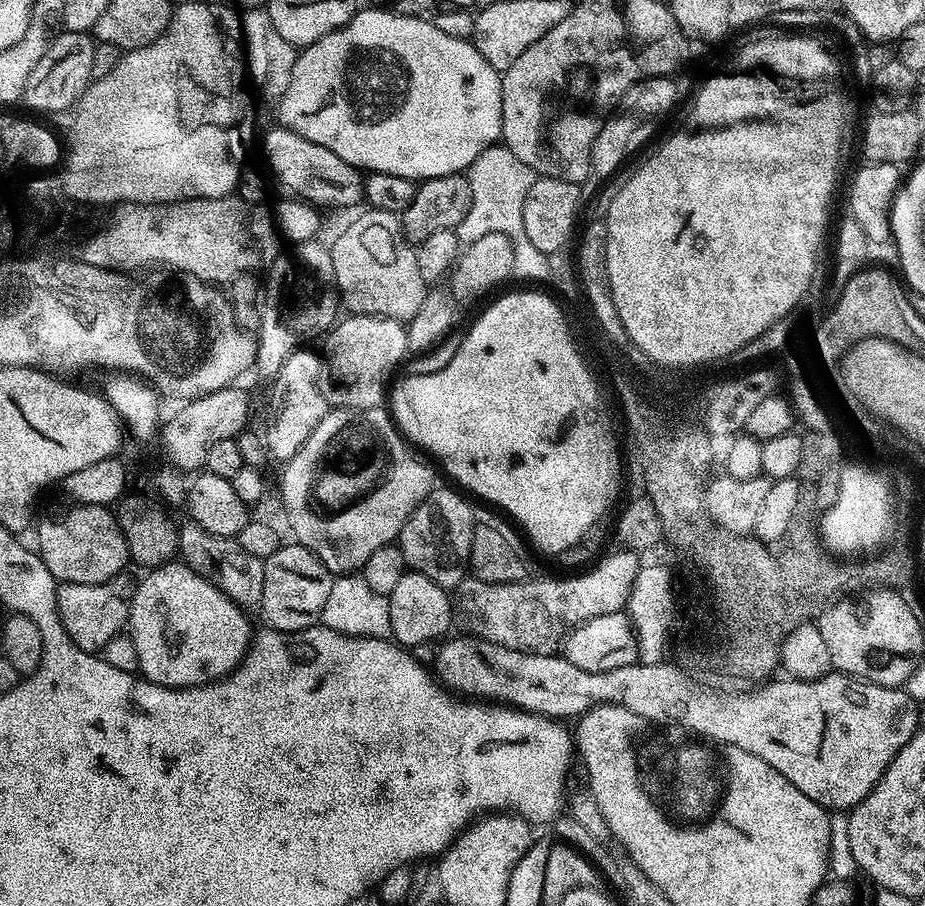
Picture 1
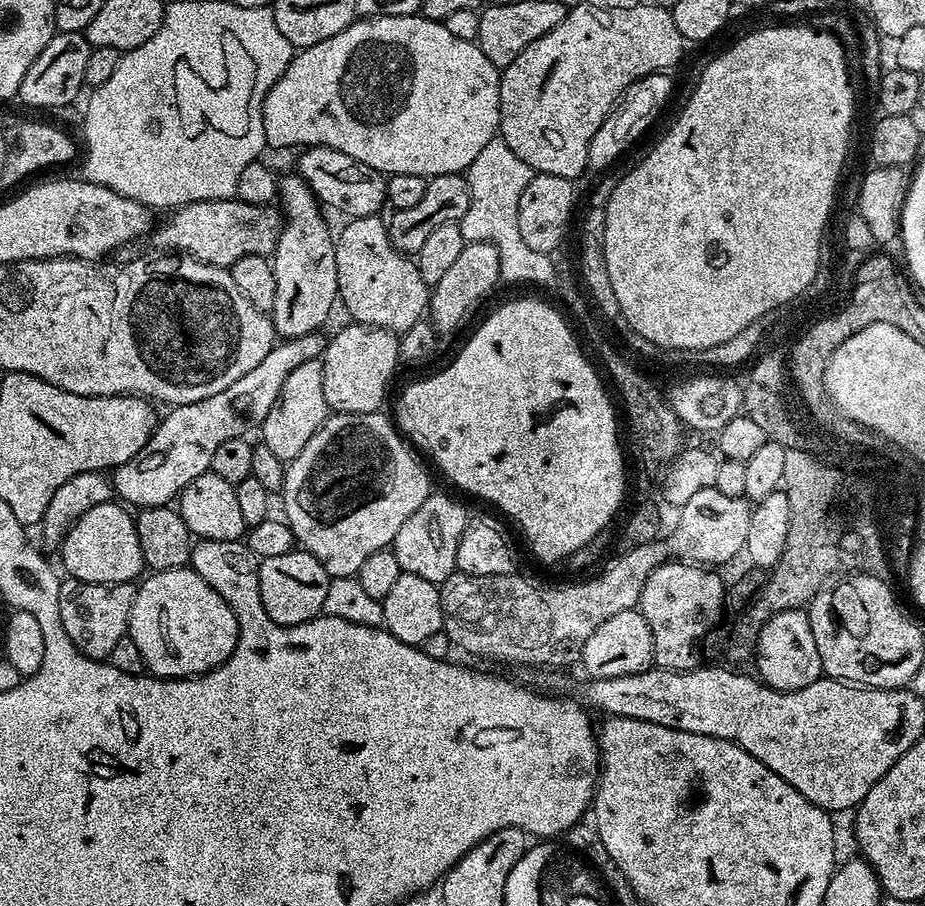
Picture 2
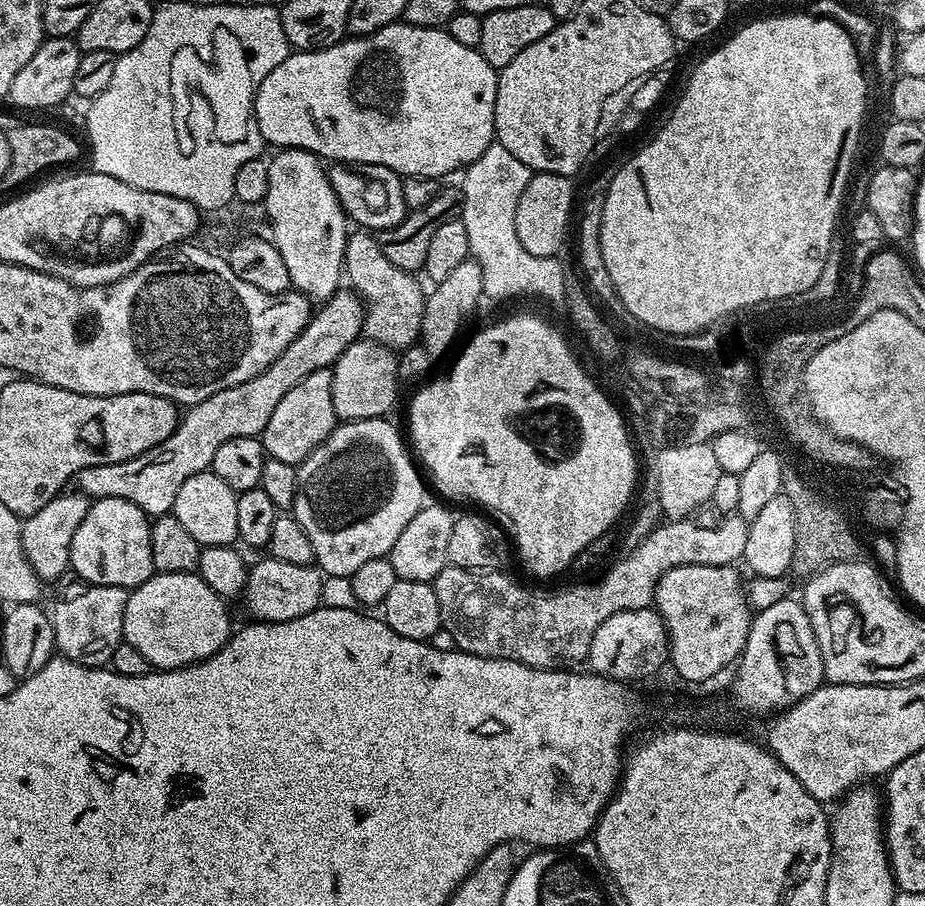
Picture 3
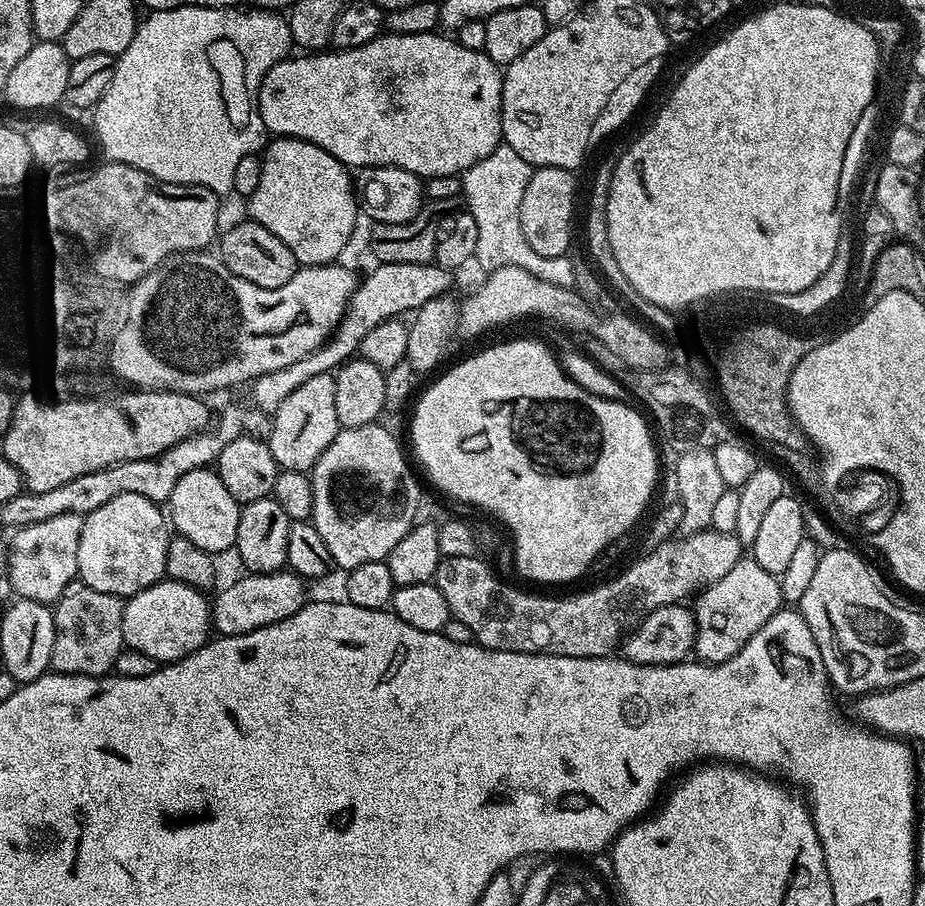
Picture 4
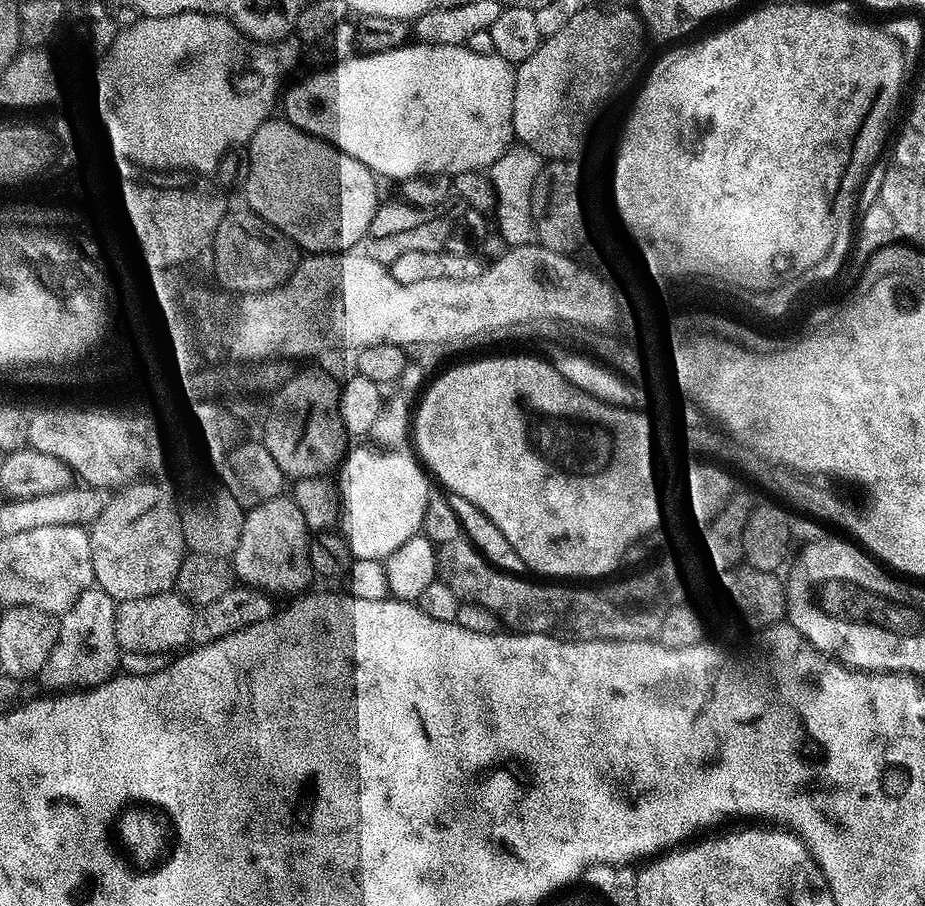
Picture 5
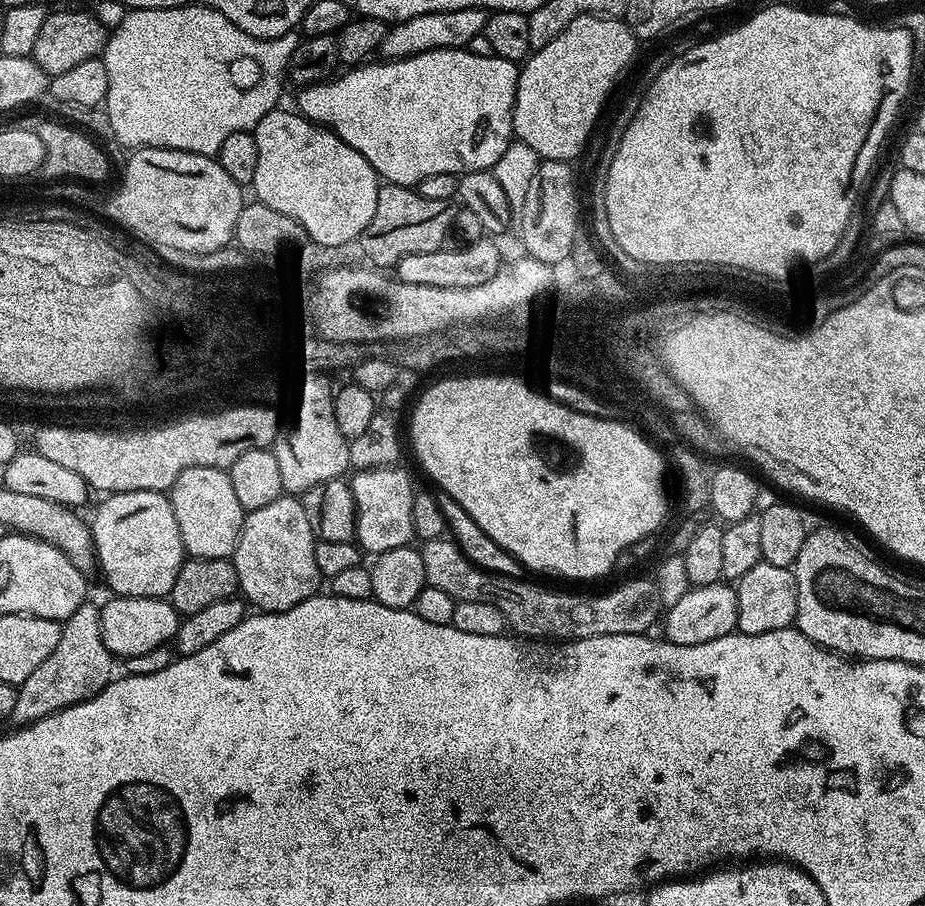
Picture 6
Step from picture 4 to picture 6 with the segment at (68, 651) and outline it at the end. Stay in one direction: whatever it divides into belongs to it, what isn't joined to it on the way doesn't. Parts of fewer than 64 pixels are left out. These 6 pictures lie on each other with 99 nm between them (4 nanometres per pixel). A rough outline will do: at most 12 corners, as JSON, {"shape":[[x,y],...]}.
{"shape":[[100,608],[61,623],[50,658],[18,686],[12,720],[33,724],[112,683]]}

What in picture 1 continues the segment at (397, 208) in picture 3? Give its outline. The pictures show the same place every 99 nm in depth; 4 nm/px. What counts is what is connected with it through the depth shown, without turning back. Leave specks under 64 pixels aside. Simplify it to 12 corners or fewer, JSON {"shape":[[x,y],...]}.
{"shape":[[283,126],[264,136],[281,186],[321,209],[364,200],[361,169]]}

